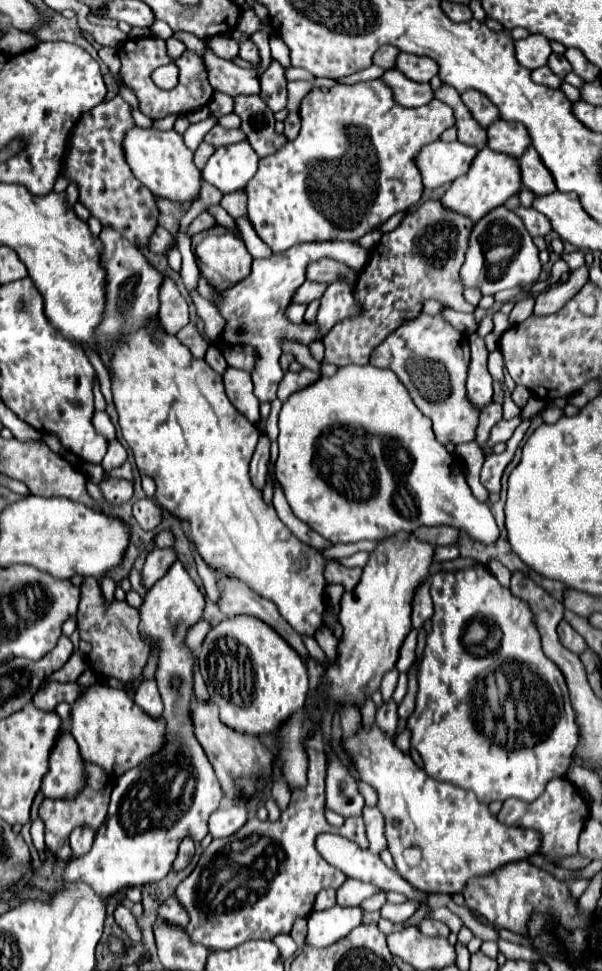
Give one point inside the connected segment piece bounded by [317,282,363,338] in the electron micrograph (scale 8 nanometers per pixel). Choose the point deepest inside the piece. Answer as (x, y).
(337, 303)

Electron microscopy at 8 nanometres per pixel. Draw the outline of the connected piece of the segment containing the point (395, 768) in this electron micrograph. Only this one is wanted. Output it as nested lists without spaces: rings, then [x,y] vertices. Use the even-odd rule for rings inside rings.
[[[377,726],[371,730],[363,728],[359,734],[345,740],[343,746],[359,778],[377,790],[377,808],[385,816],[389,852],[393,854],[397,872],[415,888],[423,892],[461,892],[469,878],[489,874],[513,860],[525,860],[539,850],[541,840],[537,832],[505,826],[489,812],[487,804],[477,802],[473,792],[433,780],[415,766],[409,754],[393,746],[393,740]],[[407,848],[421,850],[419,864],[409,866],[405,860]]]

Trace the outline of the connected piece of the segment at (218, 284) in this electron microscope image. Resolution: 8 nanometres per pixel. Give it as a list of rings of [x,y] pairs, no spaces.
[[[217,224],[217,226],[213,226],[213,228],[209,228],[209,230],[199,232],[197,236],[193,236],[191,242],[193,242],[193,254],[195,254],[195,258],[197,258],[197,266],[199,266],[199,270],[201,270],[201,276],[203,276],[215,290],[227,290],[227,288],[231,288],[233,284],[241,282],[245,276],[249,276],[253,258],[251,258],[251,254],[247,252],[243,240],[241,240],[237,234],[225,230],[223,226]]]

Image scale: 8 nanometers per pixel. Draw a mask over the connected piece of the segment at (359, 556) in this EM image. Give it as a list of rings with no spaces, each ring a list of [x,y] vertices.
[[[357,552],[357,554],[353,554],[351,558],[341,558],[339,562],[345,564],[345,566],[349,566],[349,568],[353,568],[353,566],[363,568],[363,566],[367,564],[367,560],[369,560],[369,552]]]

